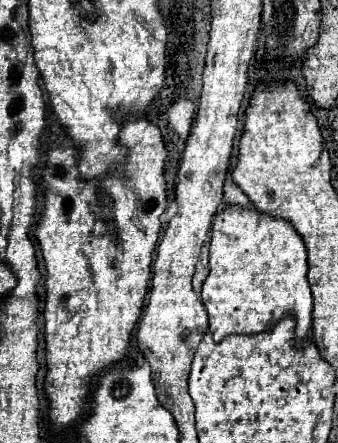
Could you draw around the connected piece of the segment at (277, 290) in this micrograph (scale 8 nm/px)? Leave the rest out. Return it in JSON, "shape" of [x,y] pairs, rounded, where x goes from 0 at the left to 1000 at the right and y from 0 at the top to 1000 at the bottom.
{"shape":[[[669,465],[639,479],[621,537],[621,619],[598,646],[598,682],[633,767],[651,772],[675,754],[793,745],[846,704],[876,713],[876,758],[911,758],[923,668],[905,614],[899,542],[852,497],[775,483],[751,465]]]}

